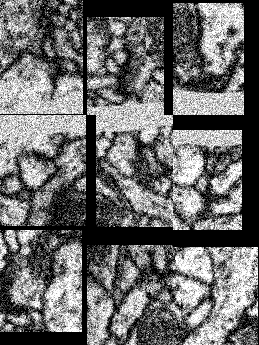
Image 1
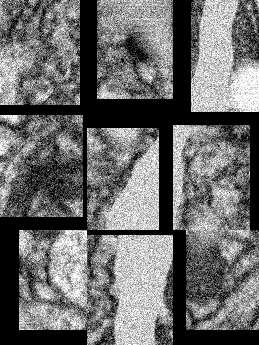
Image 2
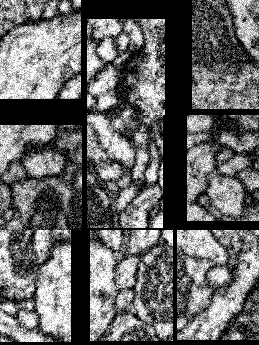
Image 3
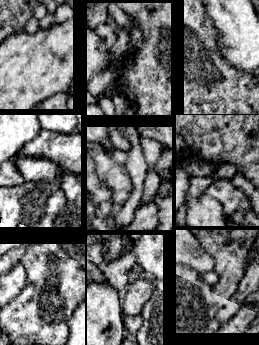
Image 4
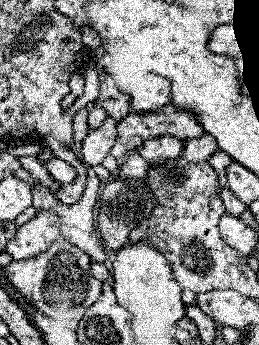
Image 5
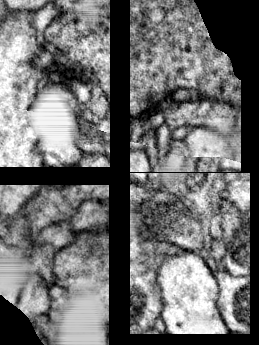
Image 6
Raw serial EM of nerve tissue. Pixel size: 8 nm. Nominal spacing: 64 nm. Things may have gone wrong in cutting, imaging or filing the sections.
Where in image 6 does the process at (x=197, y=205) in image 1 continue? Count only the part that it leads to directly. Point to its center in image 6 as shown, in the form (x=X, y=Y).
(x=208, y=146)

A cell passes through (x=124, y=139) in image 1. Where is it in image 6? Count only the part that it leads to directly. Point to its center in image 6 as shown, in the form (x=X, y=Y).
(x=134, y=164)

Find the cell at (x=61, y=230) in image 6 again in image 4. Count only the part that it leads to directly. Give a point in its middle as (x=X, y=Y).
(x=5, y=175)

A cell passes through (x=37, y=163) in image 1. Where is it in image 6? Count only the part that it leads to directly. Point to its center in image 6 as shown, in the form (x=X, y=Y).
(x=92, y=216)

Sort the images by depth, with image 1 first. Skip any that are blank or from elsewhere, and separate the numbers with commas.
1, 2, 3, 4, 5, 6

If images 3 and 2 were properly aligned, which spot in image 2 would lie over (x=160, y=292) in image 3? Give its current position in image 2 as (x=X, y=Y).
(x=196, y=274)

